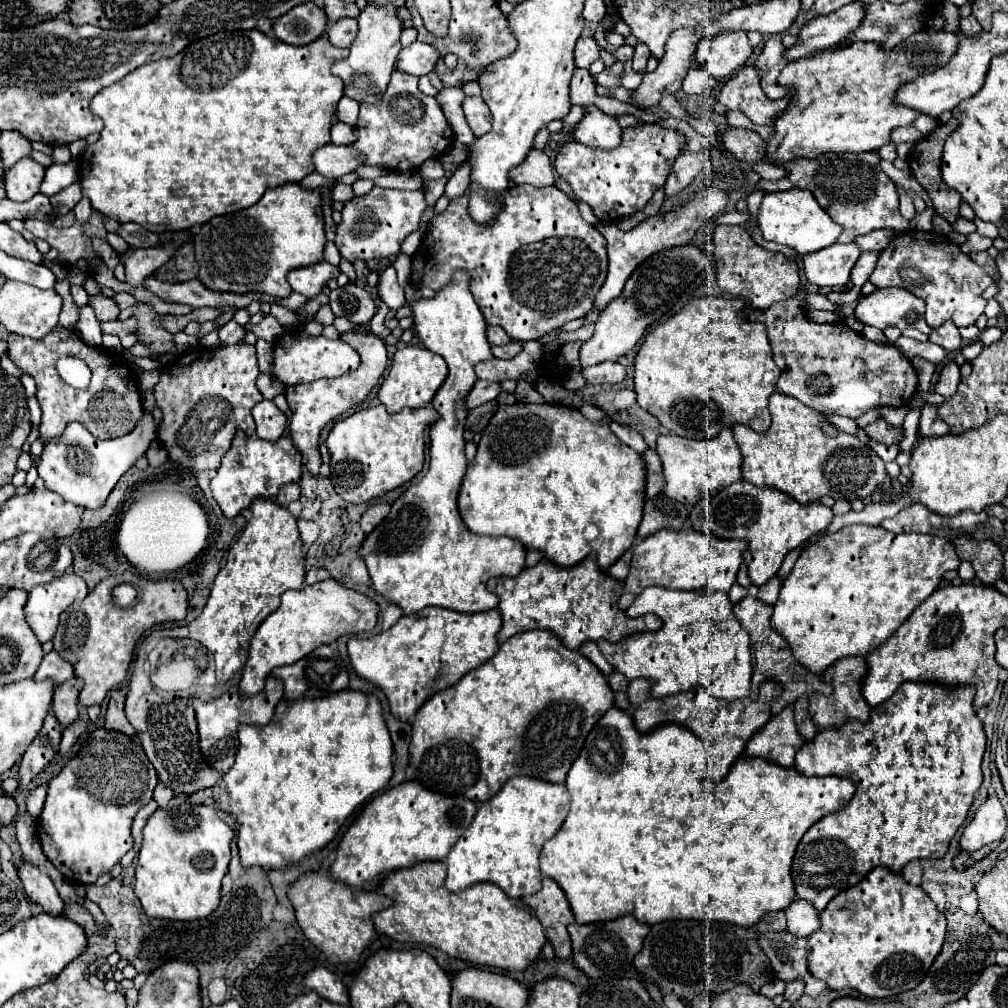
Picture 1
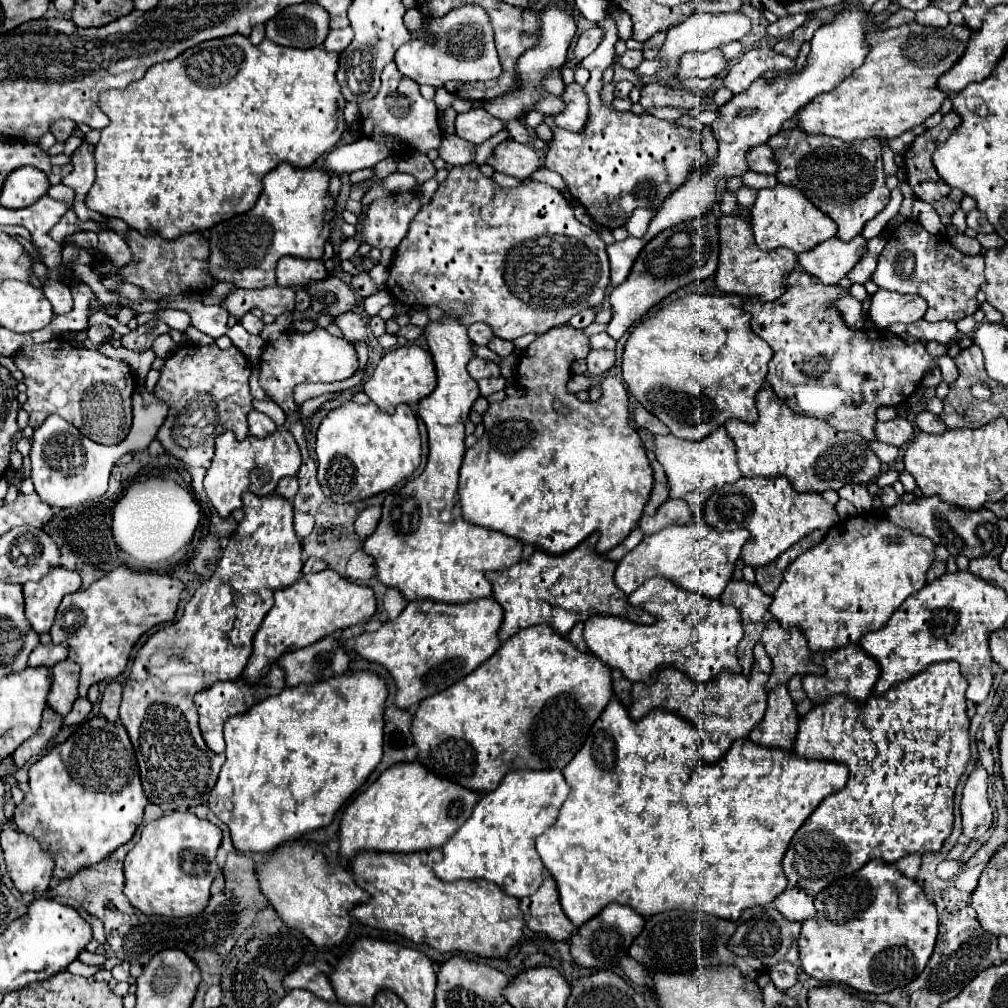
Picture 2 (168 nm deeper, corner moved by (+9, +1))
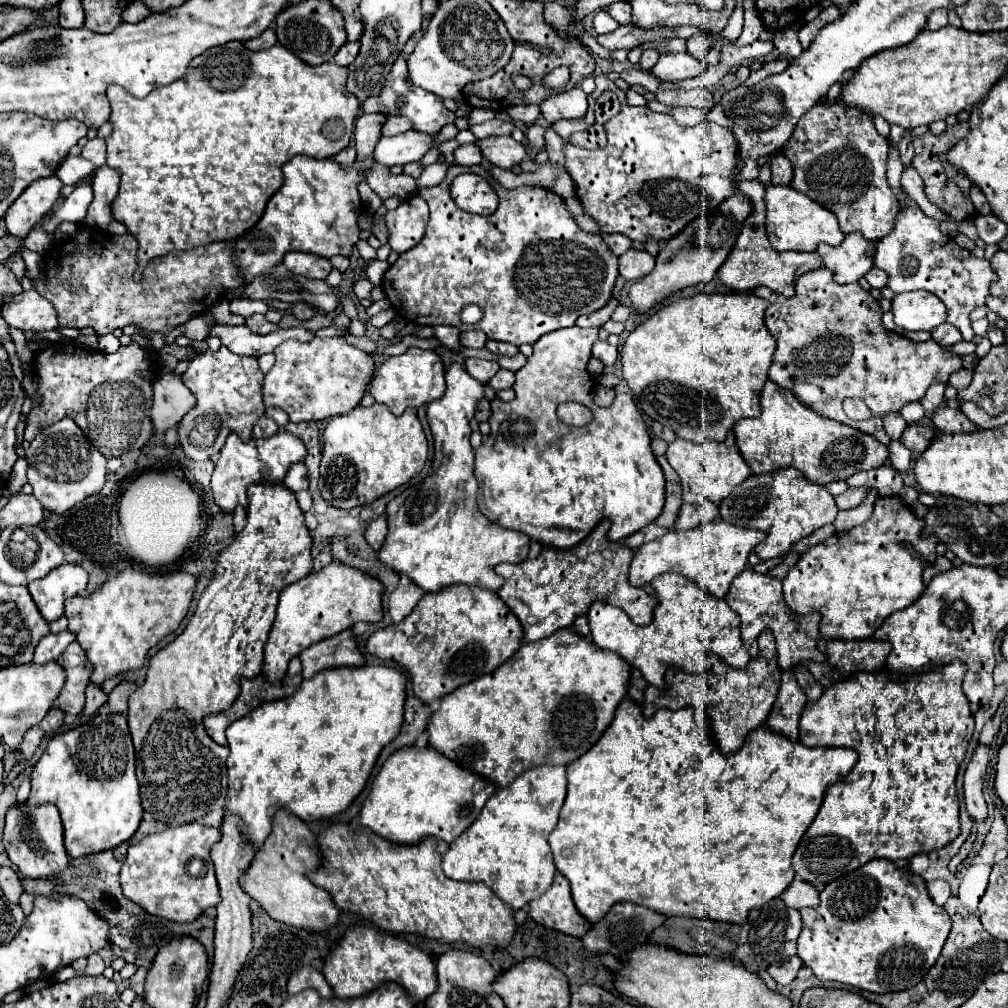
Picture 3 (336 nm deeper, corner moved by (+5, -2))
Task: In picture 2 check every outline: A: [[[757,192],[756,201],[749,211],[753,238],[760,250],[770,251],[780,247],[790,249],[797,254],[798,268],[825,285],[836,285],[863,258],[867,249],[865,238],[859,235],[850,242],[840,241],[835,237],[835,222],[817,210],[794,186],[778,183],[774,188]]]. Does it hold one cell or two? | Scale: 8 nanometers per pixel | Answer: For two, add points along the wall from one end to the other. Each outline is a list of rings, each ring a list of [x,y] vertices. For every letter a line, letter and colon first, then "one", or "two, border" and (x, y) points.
A: two, border (834, 237), (829, 237), (812, 249), (800, 252), (797, 255)

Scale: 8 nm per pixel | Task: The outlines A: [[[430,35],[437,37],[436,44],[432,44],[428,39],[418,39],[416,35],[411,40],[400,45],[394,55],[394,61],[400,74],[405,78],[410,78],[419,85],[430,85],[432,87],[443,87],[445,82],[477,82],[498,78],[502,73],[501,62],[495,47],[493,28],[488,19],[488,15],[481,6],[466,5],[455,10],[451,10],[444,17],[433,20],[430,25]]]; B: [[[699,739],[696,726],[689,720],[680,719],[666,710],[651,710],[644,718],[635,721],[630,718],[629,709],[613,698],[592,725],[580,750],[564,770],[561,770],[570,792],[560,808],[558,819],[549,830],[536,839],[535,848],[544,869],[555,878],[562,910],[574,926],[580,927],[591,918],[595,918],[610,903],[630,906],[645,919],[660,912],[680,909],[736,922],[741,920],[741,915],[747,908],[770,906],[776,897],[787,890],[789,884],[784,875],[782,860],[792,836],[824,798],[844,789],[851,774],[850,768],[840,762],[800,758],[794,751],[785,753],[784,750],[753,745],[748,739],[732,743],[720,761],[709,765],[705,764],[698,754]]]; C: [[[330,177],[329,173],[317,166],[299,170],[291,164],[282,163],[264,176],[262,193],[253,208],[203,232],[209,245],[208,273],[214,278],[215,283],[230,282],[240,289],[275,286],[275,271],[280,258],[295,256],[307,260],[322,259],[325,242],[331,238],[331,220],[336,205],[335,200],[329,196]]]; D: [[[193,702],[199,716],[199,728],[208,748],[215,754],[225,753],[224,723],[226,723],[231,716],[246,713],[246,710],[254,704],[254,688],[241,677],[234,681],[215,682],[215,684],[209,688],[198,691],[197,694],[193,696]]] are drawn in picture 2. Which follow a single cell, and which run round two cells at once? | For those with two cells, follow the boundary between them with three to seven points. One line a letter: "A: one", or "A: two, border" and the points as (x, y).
A: one
B: one
C: one
D: one

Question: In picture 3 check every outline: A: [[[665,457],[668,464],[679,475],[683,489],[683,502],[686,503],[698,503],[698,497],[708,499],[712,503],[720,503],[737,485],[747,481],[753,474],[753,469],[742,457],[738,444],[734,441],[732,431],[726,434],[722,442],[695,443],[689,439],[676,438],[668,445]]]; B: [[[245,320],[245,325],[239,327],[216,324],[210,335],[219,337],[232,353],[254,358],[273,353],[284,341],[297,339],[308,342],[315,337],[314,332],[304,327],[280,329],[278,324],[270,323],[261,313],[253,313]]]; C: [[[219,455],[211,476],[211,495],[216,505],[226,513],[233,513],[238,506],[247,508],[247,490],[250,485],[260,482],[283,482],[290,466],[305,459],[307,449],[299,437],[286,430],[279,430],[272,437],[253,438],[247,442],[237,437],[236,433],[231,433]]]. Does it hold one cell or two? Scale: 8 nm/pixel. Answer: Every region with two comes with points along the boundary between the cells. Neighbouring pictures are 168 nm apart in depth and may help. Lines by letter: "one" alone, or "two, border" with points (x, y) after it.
A: one
B: two, border (245, 323), (254, 332), (262, 334), (277, 328)
C: one

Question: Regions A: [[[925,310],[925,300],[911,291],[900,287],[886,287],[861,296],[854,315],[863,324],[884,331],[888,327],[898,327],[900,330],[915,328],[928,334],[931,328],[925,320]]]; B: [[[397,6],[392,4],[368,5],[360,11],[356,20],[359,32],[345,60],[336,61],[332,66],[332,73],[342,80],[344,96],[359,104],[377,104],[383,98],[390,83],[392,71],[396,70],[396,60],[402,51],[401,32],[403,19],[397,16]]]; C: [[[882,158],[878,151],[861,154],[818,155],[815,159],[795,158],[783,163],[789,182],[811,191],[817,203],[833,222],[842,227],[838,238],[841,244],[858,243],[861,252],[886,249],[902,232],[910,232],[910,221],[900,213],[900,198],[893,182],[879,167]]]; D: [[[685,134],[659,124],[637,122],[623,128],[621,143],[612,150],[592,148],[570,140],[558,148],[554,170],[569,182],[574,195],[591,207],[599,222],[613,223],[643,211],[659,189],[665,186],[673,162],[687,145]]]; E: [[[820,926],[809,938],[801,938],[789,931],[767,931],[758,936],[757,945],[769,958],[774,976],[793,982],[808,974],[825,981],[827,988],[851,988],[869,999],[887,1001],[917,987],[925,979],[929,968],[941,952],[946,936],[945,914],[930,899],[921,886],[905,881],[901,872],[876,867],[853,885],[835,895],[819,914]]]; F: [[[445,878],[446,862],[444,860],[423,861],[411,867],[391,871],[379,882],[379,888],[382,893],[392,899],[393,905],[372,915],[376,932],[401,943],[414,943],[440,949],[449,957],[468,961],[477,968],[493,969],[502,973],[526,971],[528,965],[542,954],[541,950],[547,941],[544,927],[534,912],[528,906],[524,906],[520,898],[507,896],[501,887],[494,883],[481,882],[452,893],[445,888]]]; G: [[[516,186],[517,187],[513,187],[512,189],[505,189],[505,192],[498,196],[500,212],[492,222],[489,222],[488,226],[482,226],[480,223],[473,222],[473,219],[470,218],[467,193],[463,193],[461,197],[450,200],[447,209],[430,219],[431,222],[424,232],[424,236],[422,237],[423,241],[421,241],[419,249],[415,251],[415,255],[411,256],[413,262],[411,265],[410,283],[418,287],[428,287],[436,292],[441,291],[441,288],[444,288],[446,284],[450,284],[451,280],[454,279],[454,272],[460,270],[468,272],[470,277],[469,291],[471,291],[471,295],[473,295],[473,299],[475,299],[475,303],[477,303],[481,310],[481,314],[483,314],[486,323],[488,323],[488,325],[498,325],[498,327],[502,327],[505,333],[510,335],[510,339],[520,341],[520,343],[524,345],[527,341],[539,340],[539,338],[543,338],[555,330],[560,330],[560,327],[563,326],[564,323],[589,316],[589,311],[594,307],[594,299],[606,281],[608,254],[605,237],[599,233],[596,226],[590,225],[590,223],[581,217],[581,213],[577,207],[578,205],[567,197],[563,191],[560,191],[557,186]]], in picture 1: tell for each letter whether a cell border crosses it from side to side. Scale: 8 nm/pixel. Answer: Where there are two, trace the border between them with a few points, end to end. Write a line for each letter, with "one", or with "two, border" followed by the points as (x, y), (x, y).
A: one
B: one
C: two, border (897, 234), (888, 227), (874, 228), (865, 234), (860, 234), (854, 242)
D: one
E: two, border (808, 938), (806, 953), (809, 973)
F: one
G: one

